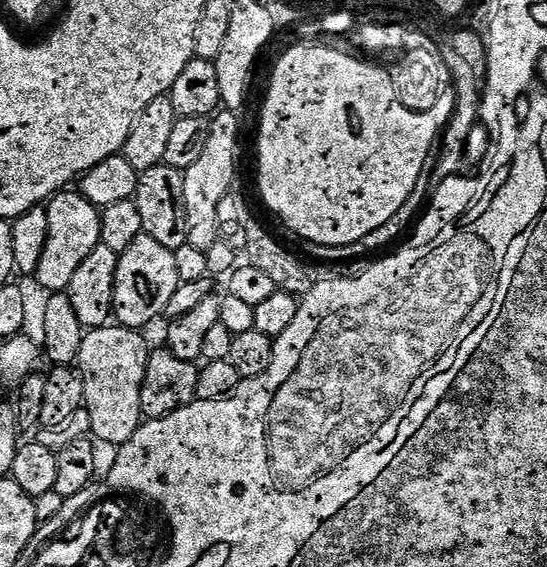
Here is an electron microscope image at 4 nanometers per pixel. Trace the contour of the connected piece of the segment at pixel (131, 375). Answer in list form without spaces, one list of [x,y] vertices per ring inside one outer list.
[[[110,324],[88,331],[81,346],[79,371],[85,382],[84,407],[90,412],[92,437],[110,441],[118,448],[130,442],[143,425],[141,389],[151,346],[141,334],[144,333],[127,326]]]

